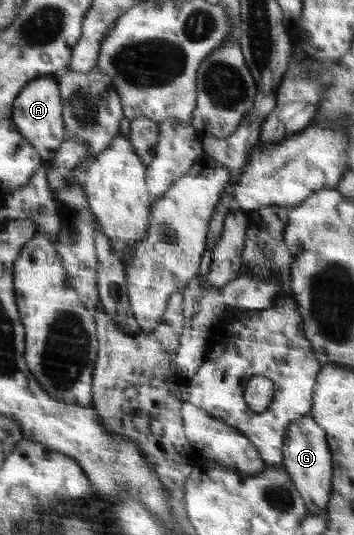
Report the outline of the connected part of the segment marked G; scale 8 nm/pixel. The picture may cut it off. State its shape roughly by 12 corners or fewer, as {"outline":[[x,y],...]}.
{"outline":[[296,419],[283,466],[309,513],[322,515],[334,494],[326,430]]}

